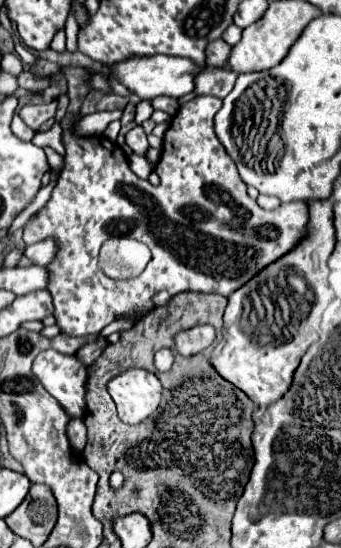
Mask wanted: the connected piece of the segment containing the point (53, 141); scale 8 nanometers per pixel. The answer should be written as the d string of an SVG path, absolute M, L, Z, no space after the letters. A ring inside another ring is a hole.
M58 122L54 126L50 126L46 132L36 132L36 136L32 138L32 142L36 146L54 148L58 154L66 152L66 148L64 148L64 132L62 132L62 126Z

